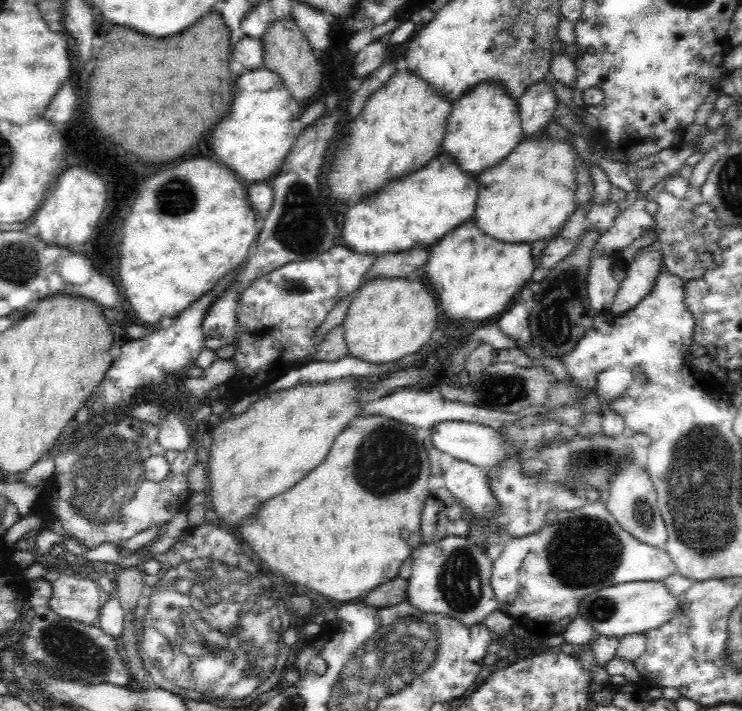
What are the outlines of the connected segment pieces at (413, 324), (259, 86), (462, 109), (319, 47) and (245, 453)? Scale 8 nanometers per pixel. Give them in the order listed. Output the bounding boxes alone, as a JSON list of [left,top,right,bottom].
[[343,276,439,364],[212,38,299,182],[441,81,524,175],[292,1,333,52],[209,376,363,524]]

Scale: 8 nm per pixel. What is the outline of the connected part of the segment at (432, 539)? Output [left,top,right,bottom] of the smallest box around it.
[421,487,468,545]

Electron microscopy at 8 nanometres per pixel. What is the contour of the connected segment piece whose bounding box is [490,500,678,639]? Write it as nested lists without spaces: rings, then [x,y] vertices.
[[[600,500],[584,504],[580,510],[558,513],[553,526],[546,524],[545,528],[531,536],[508,540],[502,553],[493,562],[490,583],[499,604],[499,611],[512,617],[514,623],[528,630],[530,638],[534,639],[562,635],[570,621],[577,617],[576,604],[580,598],[583,599],[592,592],[626,582],[663,582],[677,573],[676,566],[664,548],[652,548],[635,540],[620,528]]]

